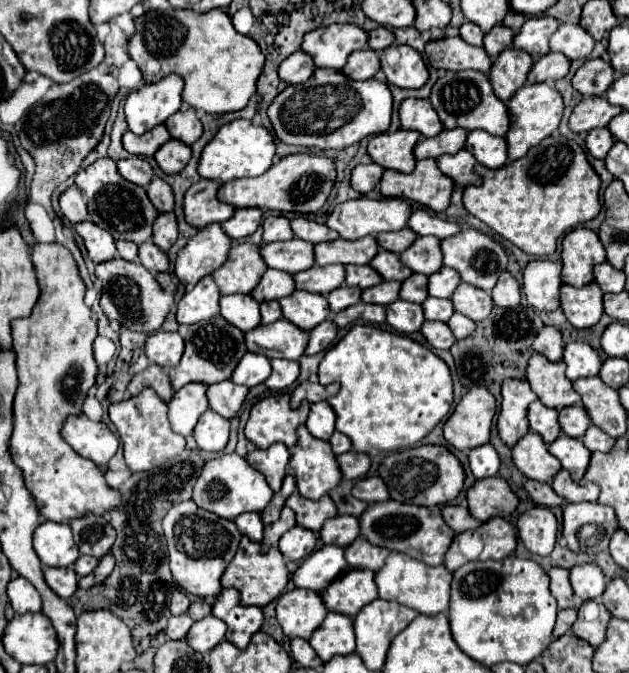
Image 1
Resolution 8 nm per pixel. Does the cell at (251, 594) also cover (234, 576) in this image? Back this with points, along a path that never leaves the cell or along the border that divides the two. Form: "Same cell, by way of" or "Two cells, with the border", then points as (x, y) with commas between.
Same cell, by way of (246, 580)

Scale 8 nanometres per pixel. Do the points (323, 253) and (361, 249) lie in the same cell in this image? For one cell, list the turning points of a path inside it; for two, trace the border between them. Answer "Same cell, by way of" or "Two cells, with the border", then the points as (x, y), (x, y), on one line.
Same cell, by way of (343, 246)

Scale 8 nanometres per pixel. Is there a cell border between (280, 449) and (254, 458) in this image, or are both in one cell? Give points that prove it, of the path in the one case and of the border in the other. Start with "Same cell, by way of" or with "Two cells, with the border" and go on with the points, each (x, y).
Same cell, by way of (268, 461)

